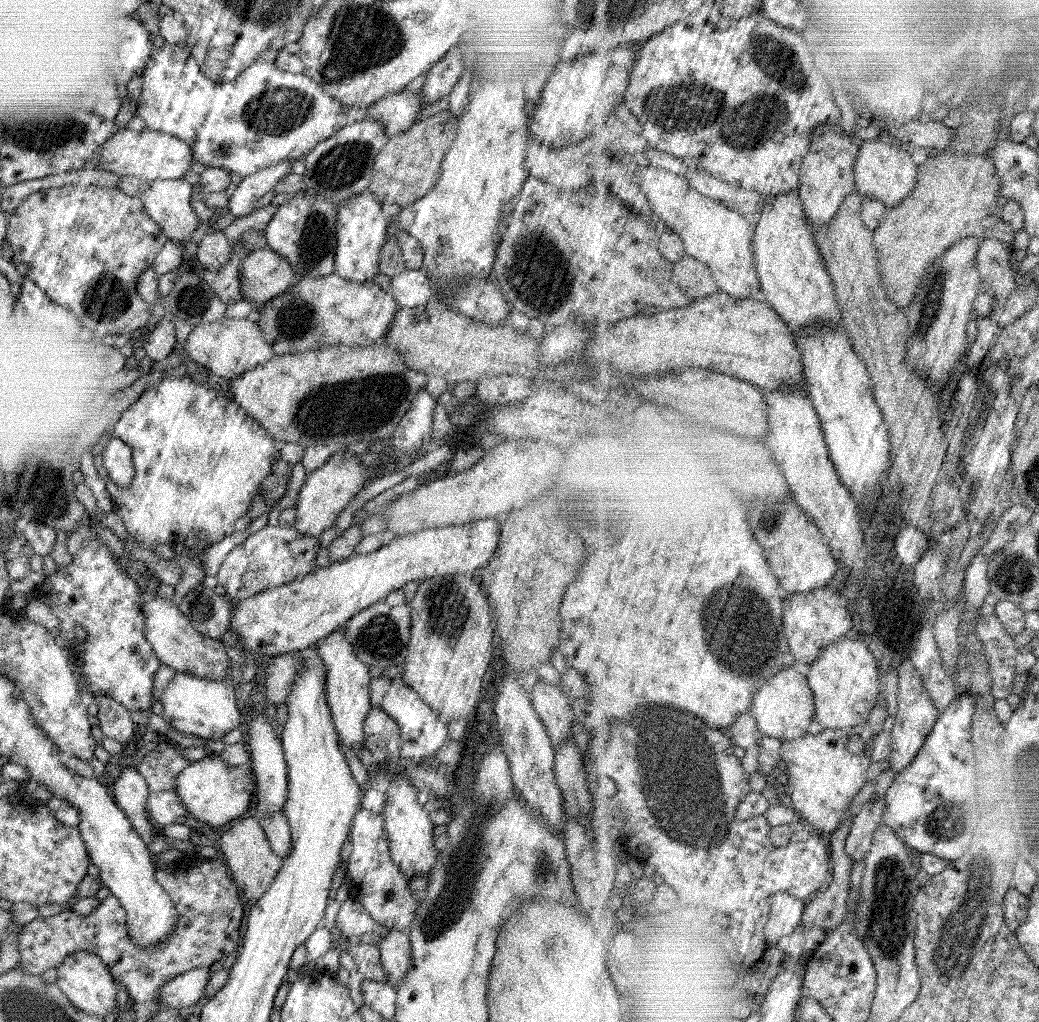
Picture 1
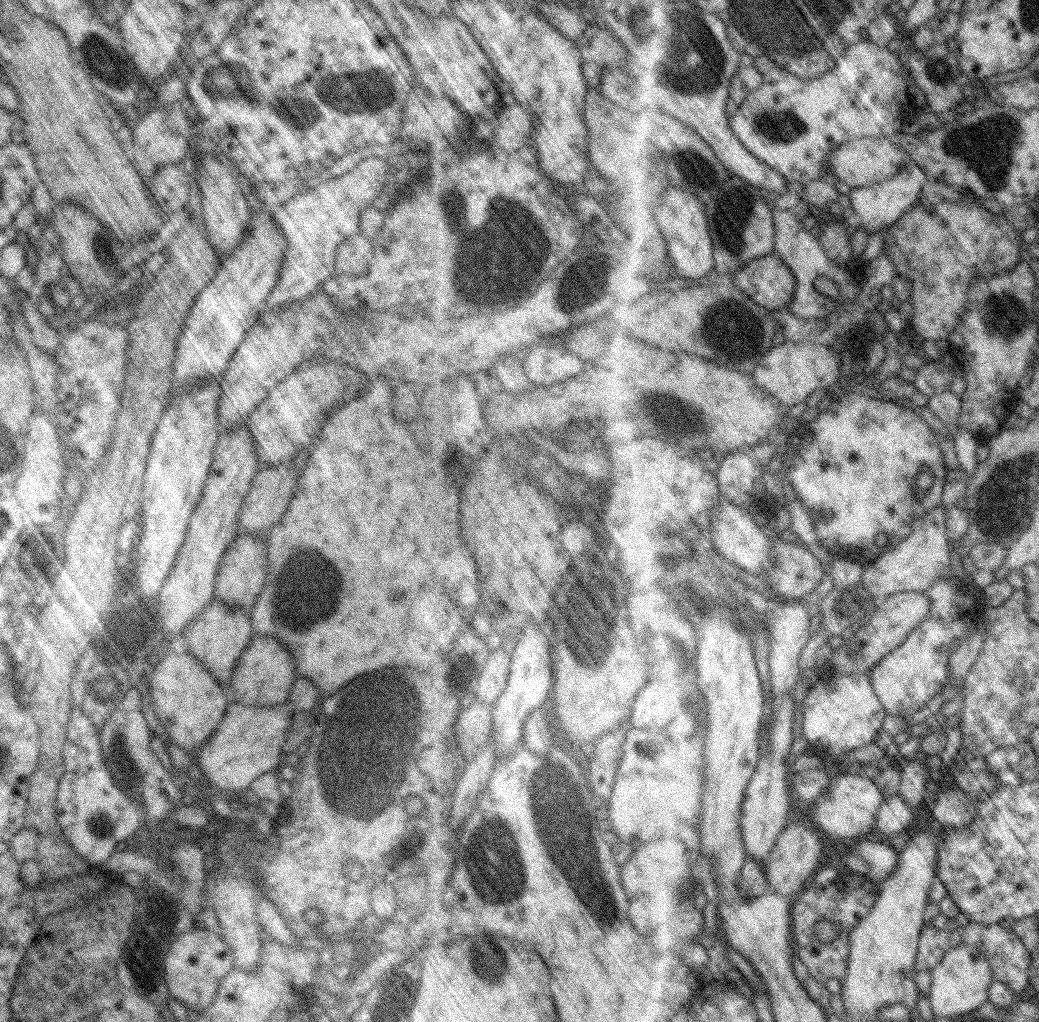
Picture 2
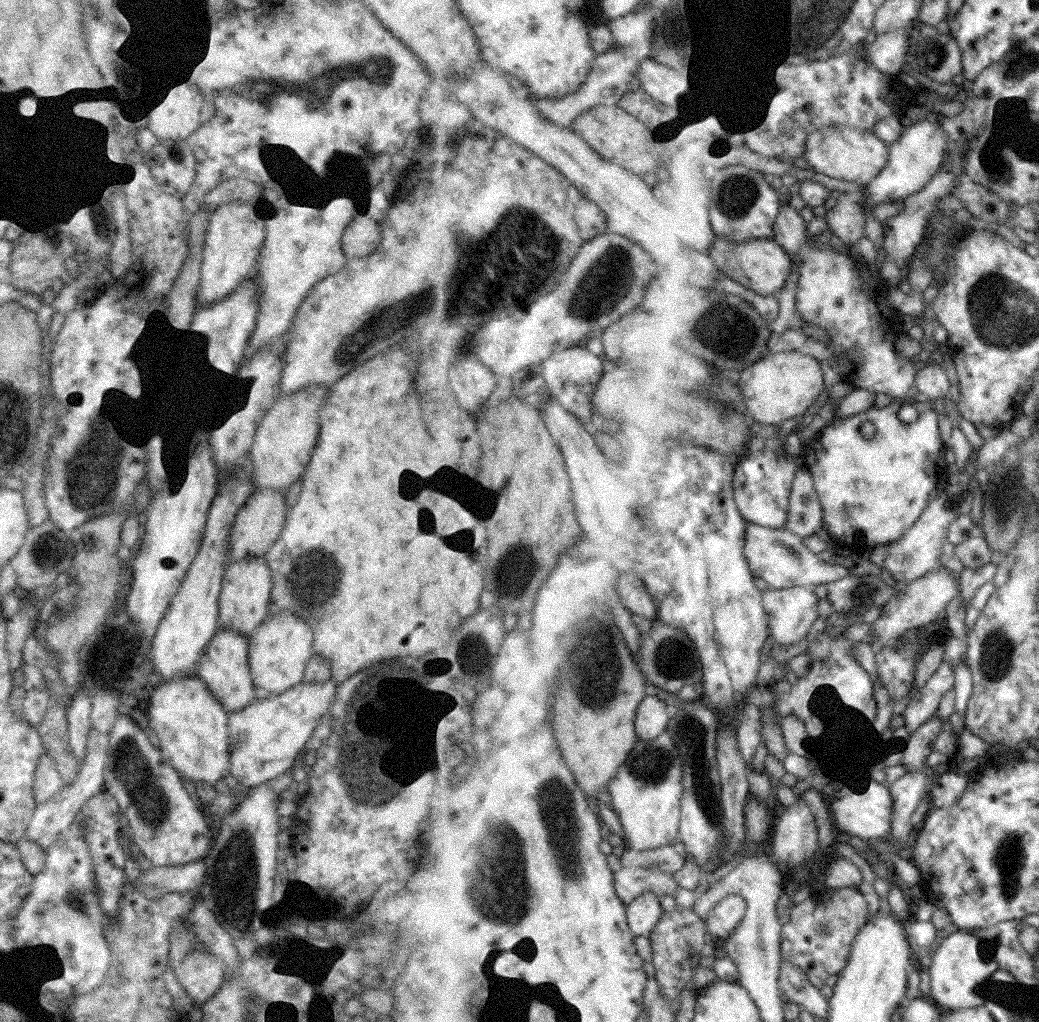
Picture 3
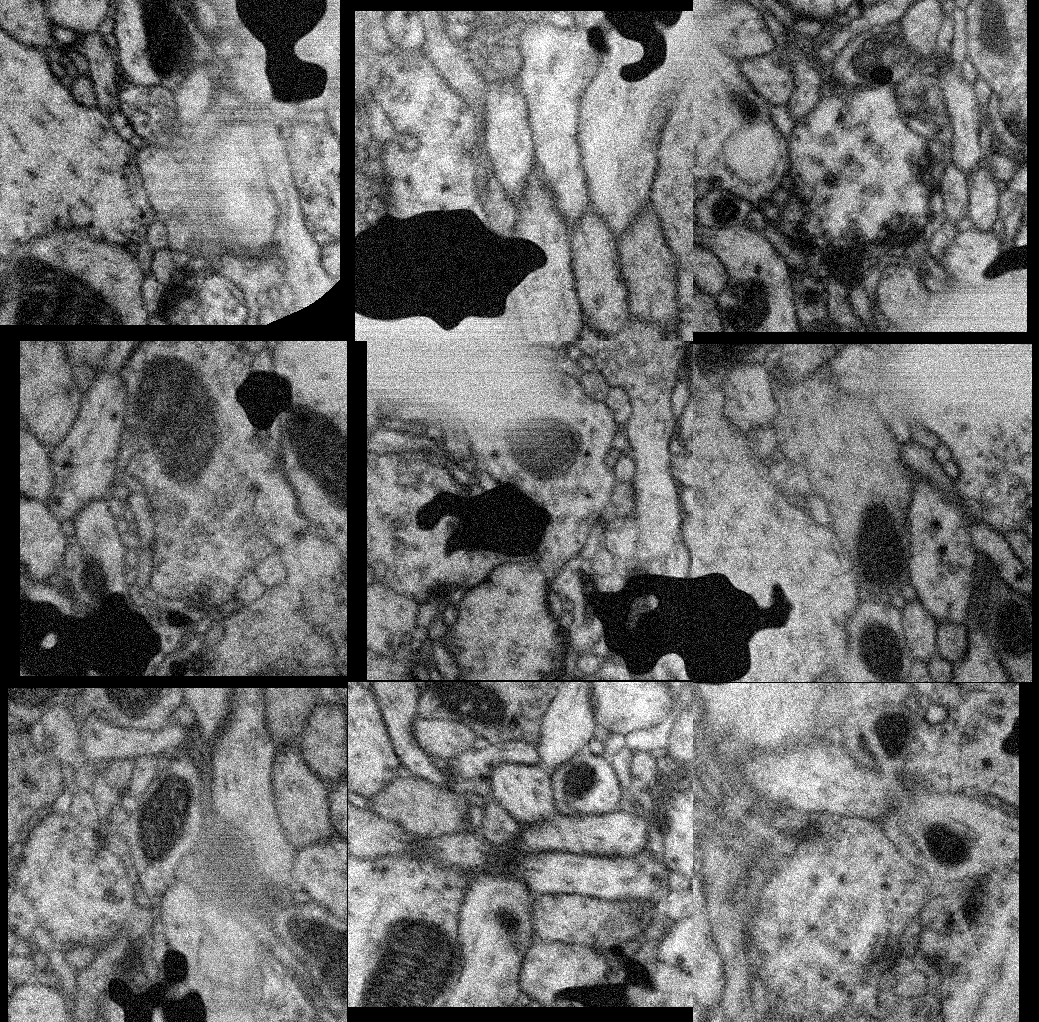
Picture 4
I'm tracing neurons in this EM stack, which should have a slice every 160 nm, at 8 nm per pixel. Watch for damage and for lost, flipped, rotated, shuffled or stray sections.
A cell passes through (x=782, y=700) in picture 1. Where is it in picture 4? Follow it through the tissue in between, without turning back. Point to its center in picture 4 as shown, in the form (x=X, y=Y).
(x=46, y=402)

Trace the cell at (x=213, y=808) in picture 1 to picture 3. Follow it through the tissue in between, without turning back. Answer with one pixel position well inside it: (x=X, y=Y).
(x=863, y=810)

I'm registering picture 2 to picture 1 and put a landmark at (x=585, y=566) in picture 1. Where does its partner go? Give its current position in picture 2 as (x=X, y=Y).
(x=453, y=555)

